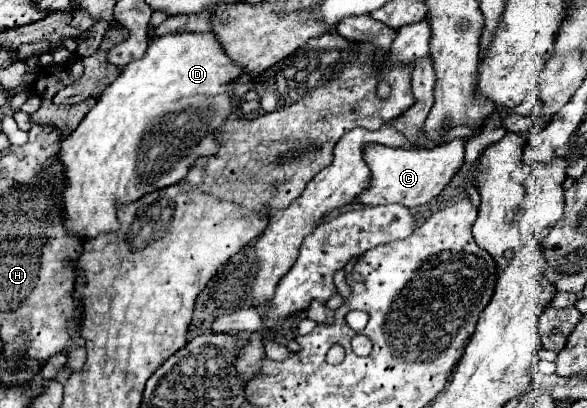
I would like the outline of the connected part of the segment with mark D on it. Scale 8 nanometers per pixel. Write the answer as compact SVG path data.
M188 32L152 40L146 54L120 72L62 144L60 160L68 176L68 188L64 190L64 208L68 208L70 220L68 232L82 238L92 238L100 232L116 232L120 228L116 220L118 202L126 204L156 188L180 182L196 158L216 152L218 144L214 132L224 122L224 116L228 116L232 98L228 84L236 78L234 64L220 52L220 44L212 40L212 32Z

